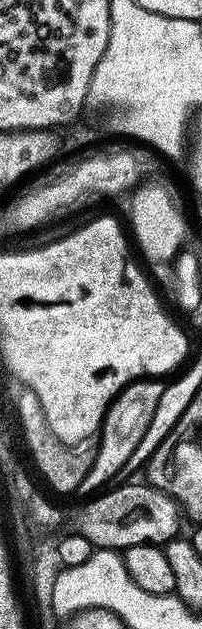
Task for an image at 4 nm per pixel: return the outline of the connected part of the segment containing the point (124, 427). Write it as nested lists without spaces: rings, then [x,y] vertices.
[[[140,378],[132,380],[118,396],[111,402],[106,416],[103,418],[103,427],[97,436],[95,461],[85,474],[81,482],[78,495],[83,498],[94,498],[110,492],[113,488],[114,479],[120,479],[128,475],[129,469],[126,462],[132,457],[133,450],[141,443],[149,424],[156,413],[157,402],[165,387],[164,381],[159,378]]]

